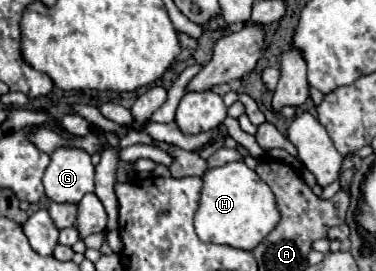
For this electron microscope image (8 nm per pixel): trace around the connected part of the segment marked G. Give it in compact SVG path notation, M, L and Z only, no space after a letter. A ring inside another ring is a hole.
M55 149L51 163L43 175L43 187L55 203L79 203L83 195L93 191L95 169L89 153L81 149Z

